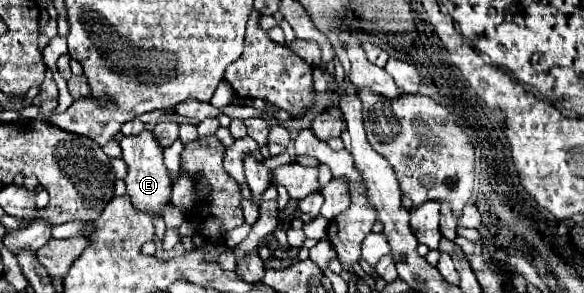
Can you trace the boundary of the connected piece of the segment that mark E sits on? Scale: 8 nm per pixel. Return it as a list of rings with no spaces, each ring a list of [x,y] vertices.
[[[141,132],[139,136],[125,136],[121,140],[121,148],[123,148],[123,160],[129,168],[125,184],[133,208],[137,212],[161,216],[165,206],[171,202],[171,180],[163,164],[163,148],[159,146],[159,142],[153,138],[151,132]]]

